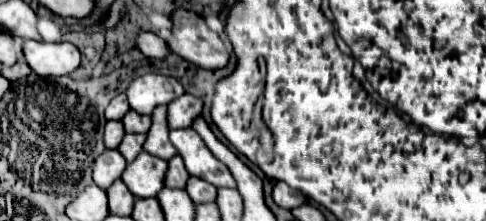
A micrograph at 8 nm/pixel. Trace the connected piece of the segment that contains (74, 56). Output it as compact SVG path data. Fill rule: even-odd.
M24 40L24 58L38 76L70 74L80 64L80 52L70 42Z

